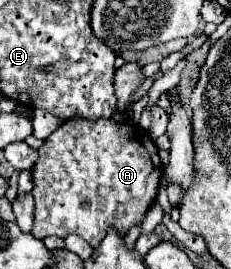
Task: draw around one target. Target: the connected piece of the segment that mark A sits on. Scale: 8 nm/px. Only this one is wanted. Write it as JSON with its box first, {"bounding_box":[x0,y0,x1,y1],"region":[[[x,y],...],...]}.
{"bounding_box":[31,117,163,247],"region":[[[73,117],[69,121],[65,121],[55,133],[51,133],[45,143],[41,145],[39,149],[39,159],[33,167],[33,191],[31,195],[35,197],[35,225],[33,225],[33,237],[37,239],[45,239],[47,235],[57,235],[57,237],[67,237],[69,233],[77,233],[79,237],[83,237],[91,247],[97,247],[101,243],[101,239],[105,237],[107,229],[109,227],[115,227],[117,231],[123,231],[127,233],[131,225],[137,225],[143,221],[145,213],[149,211],[149,207],[155,203],[155,197],[157,197],[157,189],[159,189],[159,181],[163,177],[163,165],[161,165],[161,159],[159,159],[159,151],[153,143],[153,139],[149,137],[149,133],[145,129],[141,129],[137,123],[129,121],[127,117],[115,121],[115,119],[97,119],[97,121],[89,121],[85,117]]]}

